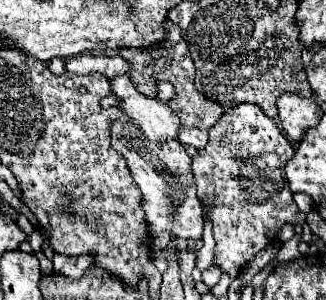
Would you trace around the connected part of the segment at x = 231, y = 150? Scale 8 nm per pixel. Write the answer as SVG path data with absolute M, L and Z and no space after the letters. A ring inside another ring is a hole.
M254 104L228 108L226 114L210 130L206 148L192 156L192 172L198 188L198 198L214 194L216 202L210 212L214 224L214 262L236 278L244 264L258 252L260 244L270 244L284 224L304 224L306 214L292 200L292 192L284 184L280 188L280 168L294 154L290 142L282 136L274 120Z

